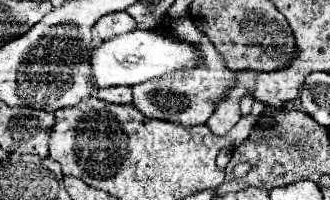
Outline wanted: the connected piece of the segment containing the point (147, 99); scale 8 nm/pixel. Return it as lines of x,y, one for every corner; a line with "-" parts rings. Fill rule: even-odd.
182,17
174,23
158,23
154,31
166,33
168,37
176,37
180,41
186,41
196,47
198,51
198,65
188,73
170,73
166,77
156,77
150,81
144,81
140,85
132,87
134,93
134,105
146,115
166,121
178,121
184,127
206,123
216,109
216,105
228,95
228,91
234,87
234,71
226,67
224,57
216,51
212,41
202,33
202,29
192,21
190,17

